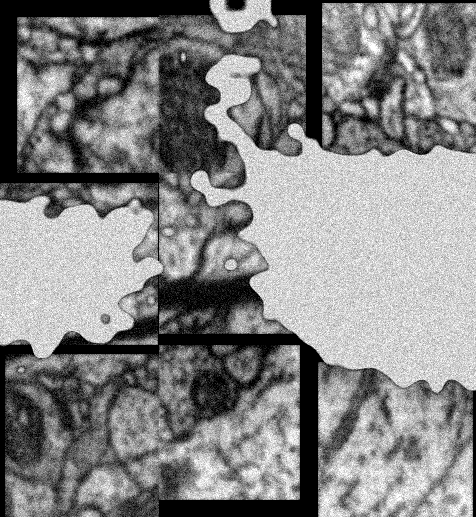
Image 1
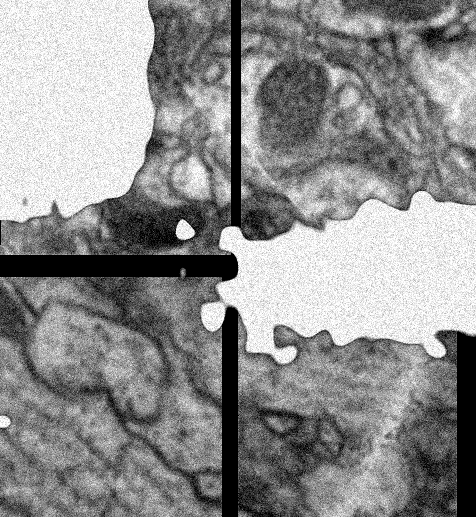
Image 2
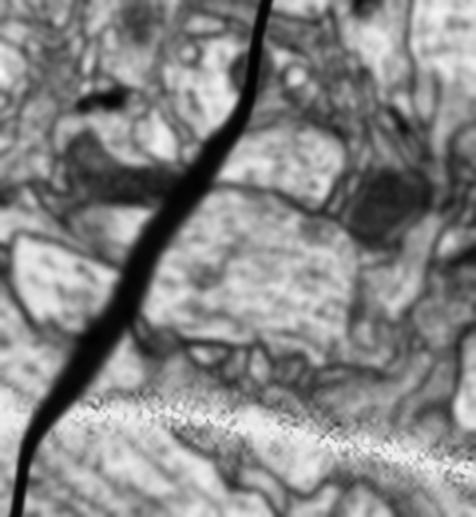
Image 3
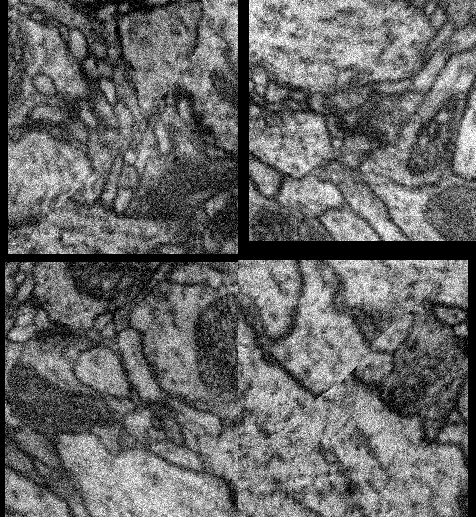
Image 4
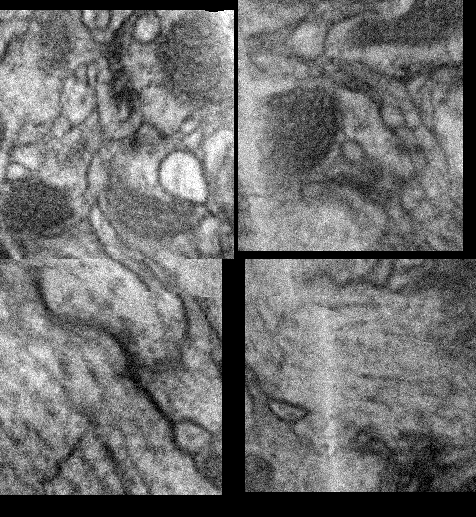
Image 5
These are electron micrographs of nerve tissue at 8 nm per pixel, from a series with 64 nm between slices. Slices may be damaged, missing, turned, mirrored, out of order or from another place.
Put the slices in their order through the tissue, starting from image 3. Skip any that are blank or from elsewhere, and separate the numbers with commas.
3, 2, 4, 5, 1

